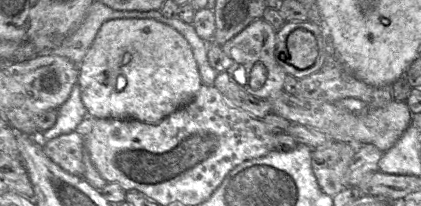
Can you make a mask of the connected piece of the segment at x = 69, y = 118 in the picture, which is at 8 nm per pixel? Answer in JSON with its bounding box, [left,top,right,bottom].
[38,84,87,142]

